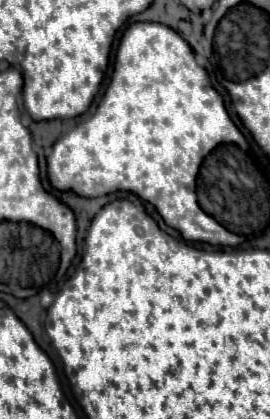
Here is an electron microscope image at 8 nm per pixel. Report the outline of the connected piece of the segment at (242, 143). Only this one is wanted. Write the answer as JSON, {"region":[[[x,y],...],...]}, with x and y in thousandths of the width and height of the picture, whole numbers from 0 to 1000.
{"region":[[[504,53],[444,95],[422,177],[356,272],[311,270],[233,289],[233,315],[178,372],[178,415],[200,449],[267,453],[311,473],[356,473],[430,453],[481,453],[570,487],[607,530],[652,544],[689,573],[874,589],[911,566],[867,558],[807,535],[741,496],[726,473],[726,420],[741,391],[763,368],[830,339],[859,339],[893,353],[919,353],[922,344],[859,291],[830,253],[830,234],[785,205],[770,172],[726,153],[704,105],[615,57]]]}

